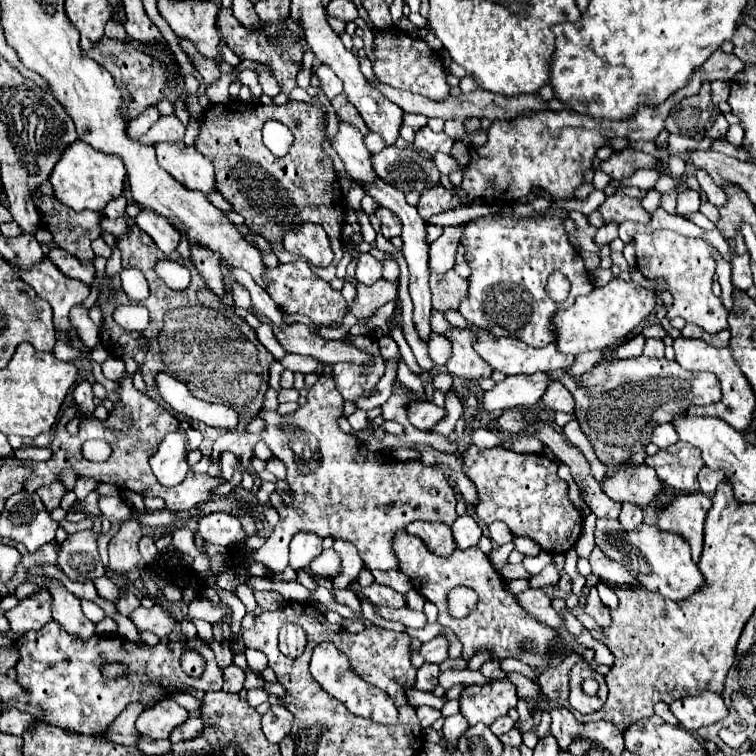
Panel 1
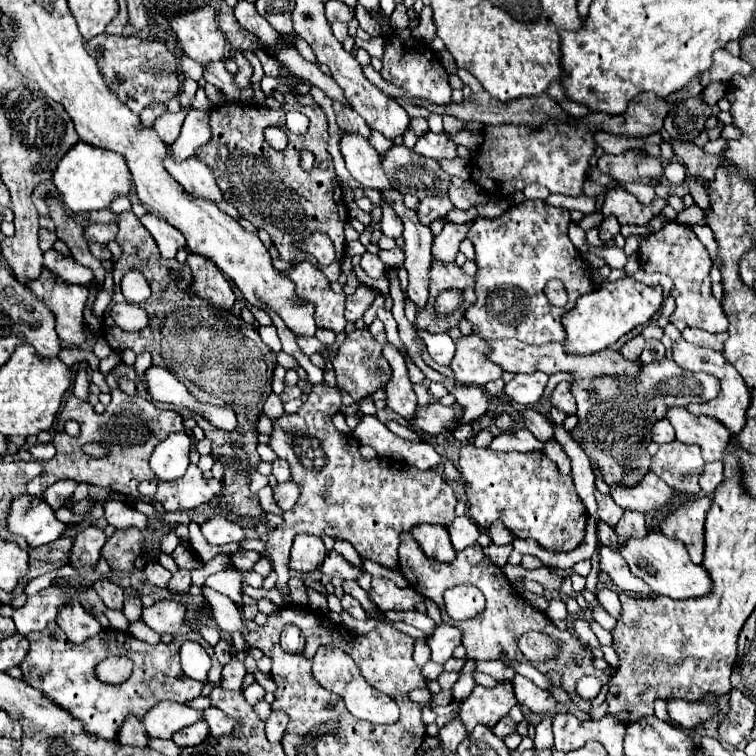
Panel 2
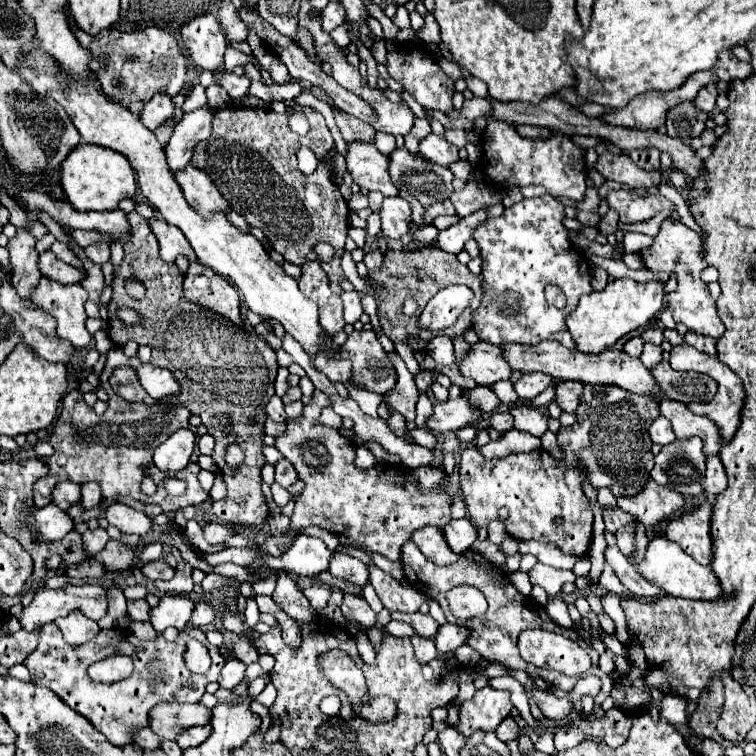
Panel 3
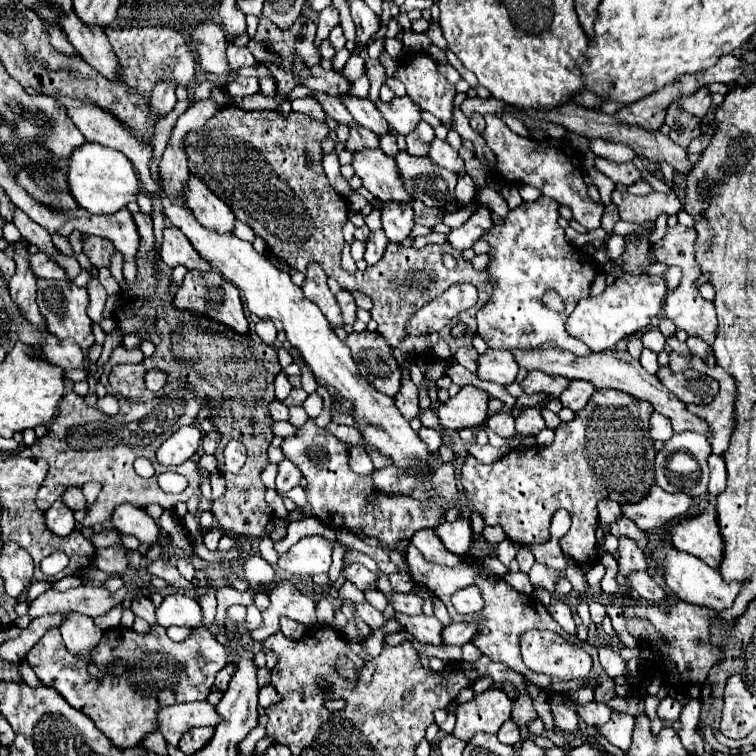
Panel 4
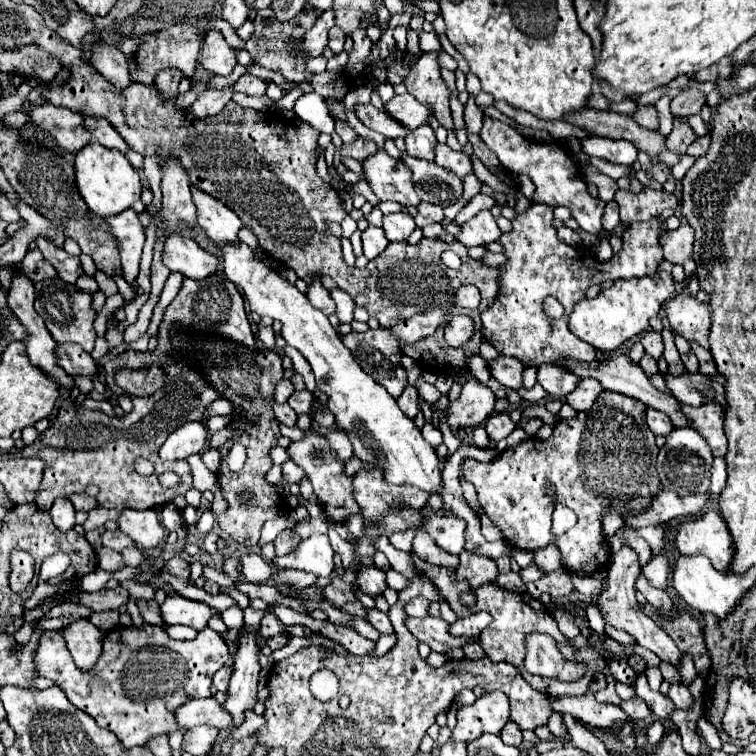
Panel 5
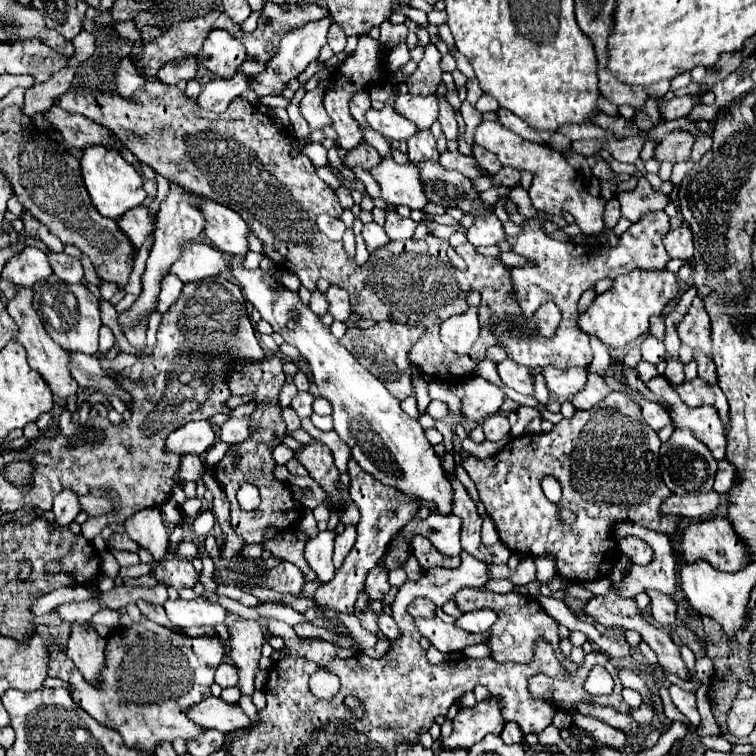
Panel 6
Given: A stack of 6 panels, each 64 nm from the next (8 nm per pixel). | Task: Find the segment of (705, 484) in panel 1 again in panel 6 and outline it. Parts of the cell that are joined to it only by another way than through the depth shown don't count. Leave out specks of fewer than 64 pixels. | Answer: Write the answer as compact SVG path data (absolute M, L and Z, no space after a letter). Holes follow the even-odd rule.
M720 460L718 462L718 472L716 472L716 482L714 482L714 490L718 494L728 494L732 490L732 486L736 486L738 482L738 474L732 468L732 464L728 460Z

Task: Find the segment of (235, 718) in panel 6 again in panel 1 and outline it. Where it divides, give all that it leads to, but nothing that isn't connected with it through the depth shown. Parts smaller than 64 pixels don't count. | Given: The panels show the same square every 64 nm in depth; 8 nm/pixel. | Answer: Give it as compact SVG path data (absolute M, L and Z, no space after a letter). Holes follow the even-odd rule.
M168 698L144 710L136 720L136 728L140 734L150 738L168 738L170 732L184 724L188 718L190 714L178 702Z

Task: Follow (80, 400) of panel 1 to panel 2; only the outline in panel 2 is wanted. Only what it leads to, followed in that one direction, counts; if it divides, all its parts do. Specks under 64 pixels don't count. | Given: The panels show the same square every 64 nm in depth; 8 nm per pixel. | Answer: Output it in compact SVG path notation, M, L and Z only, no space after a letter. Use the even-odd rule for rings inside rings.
M81 362L78 373L74 379L73 394L78 396L78 398L82 398L84 401L88 401L88 396L90 395L90 380L85 368L88 368L88 362Z

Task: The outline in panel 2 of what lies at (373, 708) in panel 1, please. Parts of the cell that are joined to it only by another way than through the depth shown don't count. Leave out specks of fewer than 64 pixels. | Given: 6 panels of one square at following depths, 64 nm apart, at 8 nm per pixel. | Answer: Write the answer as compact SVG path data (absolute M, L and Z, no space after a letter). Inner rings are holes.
M324 646L324 648L318 648L316 656L314 656L314 666L312 666L312 672L314 672L314 678L328 690L336 692L338 696L342 696L346 708L360 720L368 720L372 724L392 724L398 720L398 704L374 690L366 680L364 676L360 674L356 662L350 658L350 656L345 653L340 648L334 648L334 646ZM344 656L344 658L342 658Z

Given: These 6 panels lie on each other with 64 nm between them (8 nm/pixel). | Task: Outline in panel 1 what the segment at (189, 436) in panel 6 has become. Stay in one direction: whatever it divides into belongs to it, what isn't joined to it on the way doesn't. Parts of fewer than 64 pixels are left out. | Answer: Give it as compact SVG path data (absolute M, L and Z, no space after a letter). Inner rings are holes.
M170 432L162 440L150 458L152 472L162 486L176 486L186 478L186 472L190 468L186 454L186 436L182 432Z

